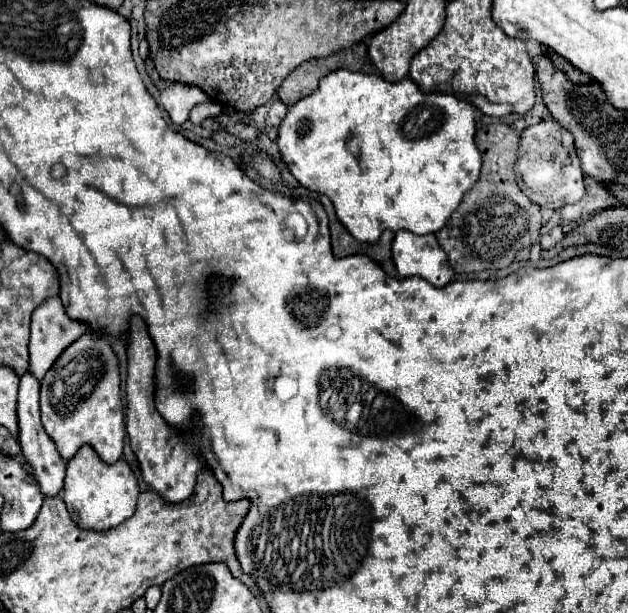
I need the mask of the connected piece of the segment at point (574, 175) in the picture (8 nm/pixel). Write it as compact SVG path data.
M541 121L521 133L519 161L515 169L521 189L543 209L561 209L585 195L581 163L575 153L573 137L555 121Z

